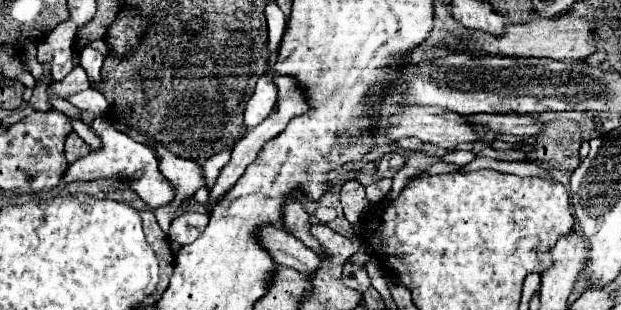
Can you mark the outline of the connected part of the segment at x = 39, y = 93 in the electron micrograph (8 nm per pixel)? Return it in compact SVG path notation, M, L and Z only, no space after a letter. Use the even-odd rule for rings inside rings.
M38 81L38 85L34 87L34 95L32 95L32 99L28 101L28 103L34 107L34 111L48 111L48 109L50 109L46 89L48 89L48 81Z

